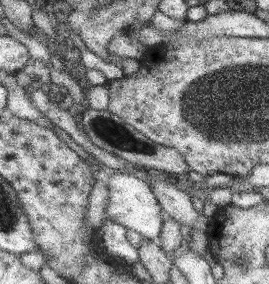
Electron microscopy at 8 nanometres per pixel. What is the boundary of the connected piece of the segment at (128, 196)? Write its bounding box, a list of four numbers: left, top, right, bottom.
[107,168,163,241]

